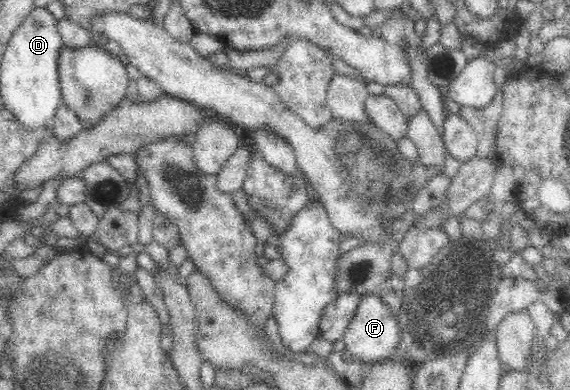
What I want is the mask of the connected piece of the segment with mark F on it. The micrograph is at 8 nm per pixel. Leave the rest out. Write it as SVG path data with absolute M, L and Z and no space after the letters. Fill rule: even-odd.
M365 294L361 298L343 340L345 348L351 353L352 357L360 359L364 363L369 364L395 358L396 347L400 341L399 325L381 296Z

